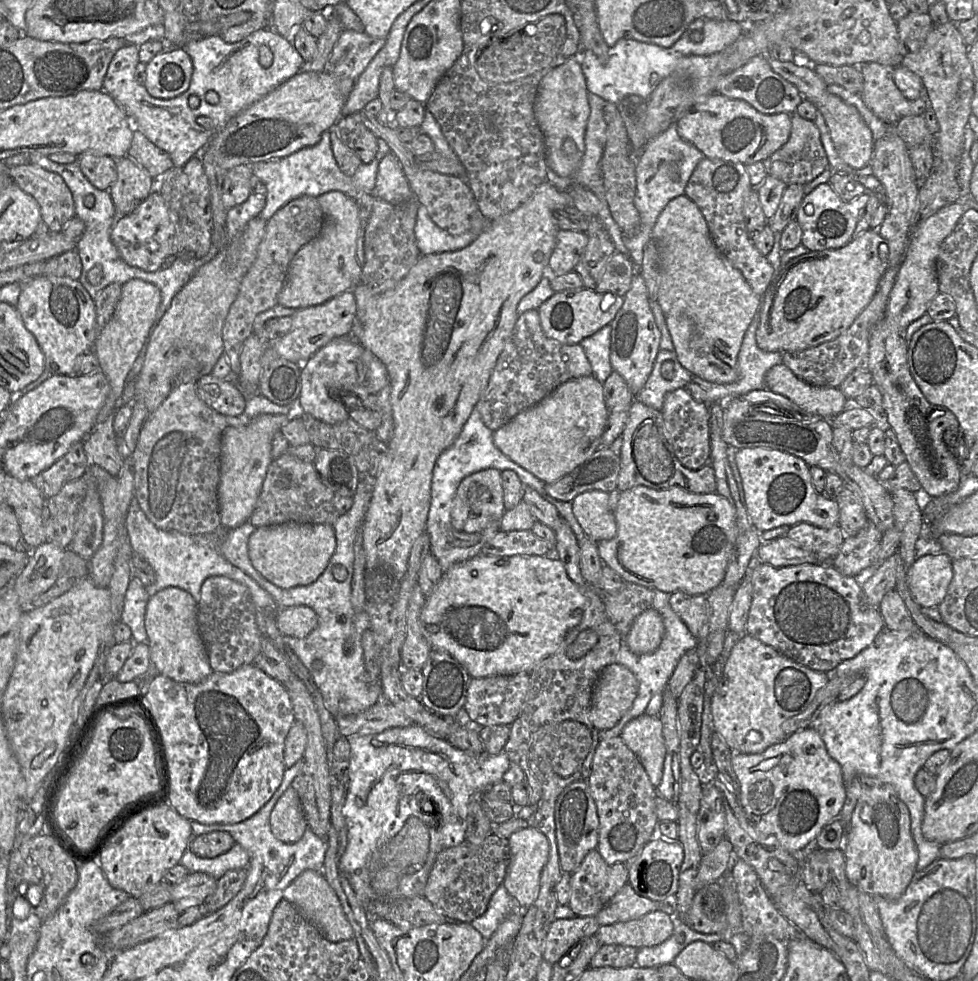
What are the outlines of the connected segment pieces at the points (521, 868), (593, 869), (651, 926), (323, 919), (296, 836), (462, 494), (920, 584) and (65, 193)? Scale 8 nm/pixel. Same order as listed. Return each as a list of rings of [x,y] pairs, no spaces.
[[[528,826],[509,837],[510,863],[503,885],[522,909],[536,898],[542,870],[549,856],[549,841],[538,829]]]
[[[597,849],[591,850],[583,859],[580,866],[570,874],[571,895],[567,904],[578,917],[593,916],[602,910],[610,900],[620,891],[620,889],[628,882],[628,864],[615,863],[608,864],[598,852]]]
[[[658,910],[639,919],[600,926],[594,936],[602,945],[616,944],[640,949],[666,941],[673,934],[674,924],[672,916]]]
[[[305,870],[283,892],[283,899],[293,904],[299,912],[330,942],[354,939],[354,930],[347,919],[339,898],[321,872]]]
[[[291,786],[276,802],[270,814],[270,828],[274,837],[286,844],[298,842],[308,827],[303,807]]]
[[[487,468],[466,476],[458,486],[452,503],[451,523],[455,530],[476,533],[491,522],[501,520],[506,511],[501,471]]]
[[[944,552],[917,558],[907,569],[907,583],[922,608],[938,607],[953,578],[952,559]]]
[[[34,164],[9,167],[9,177],[39,204],[42,221],[51,232],[60,232],[75,216],[72,193],[63,178]]]

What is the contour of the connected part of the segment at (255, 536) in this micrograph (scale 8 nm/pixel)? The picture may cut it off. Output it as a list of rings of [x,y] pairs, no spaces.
[[[287,522],[256,528],[248,540],[248,554],[254,568],[266,580],[288,589],[316,581],[327,567],[335,546],[331,525]]]

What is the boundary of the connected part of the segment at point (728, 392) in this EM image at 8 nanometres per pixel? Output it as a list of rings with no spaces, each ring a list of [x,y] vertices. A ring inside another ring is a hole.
[[[757,314],[745,332],[738,354],[738,379],[728,384],[709,382],[698,376],[692,381],[701,386],[708,394],[708,403],[727,401],[740,397],[753,390],[765,388],[765,375],[775,365],[782,363],[781,352],[761,350],[756,342],[756,331],[759,326]]]

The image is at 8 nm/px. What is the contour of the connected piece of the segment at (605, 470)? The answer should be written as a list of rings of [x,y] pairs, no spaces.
[[[600,447],[572,472],[545,484],[546,493],[560,501],[573,499],[586,491],[610,493],[617,489],[621,458],[610,447]]]

